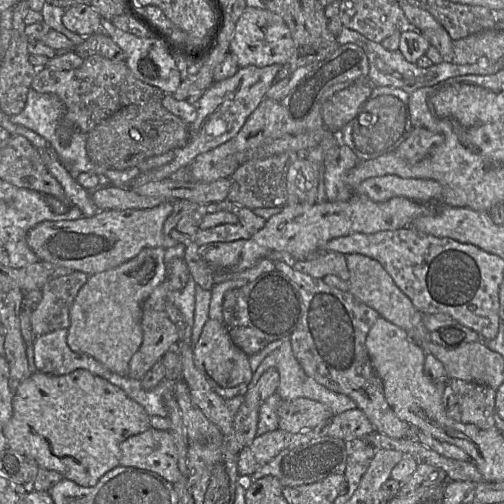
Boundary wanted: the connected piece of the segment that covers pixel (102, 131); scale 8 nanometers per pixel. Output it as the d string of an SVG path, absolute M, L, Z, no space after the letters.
M161 101L130 104L102 120L87 133L86 152L94 163L117 170L137 167L145 159L184 147L189 124L163 107Z

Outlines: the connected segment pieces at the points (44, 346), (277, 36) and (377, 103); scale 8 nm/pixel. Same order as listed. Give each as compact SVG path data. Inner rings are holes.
M58 329L35 337L33 354L36 371L55 376L77 369L88 370L99 377L113 373L92 356L71 350L67 344L67 334L67 329Z
M246 6L236 23L230 42L230 52L236 56L239 68L249 65L284 65L294 52L294 40L290 29L279 15L267 8Z
M390 86L373 87L355 118L340 130L341 143L351 148L360 161L395 151L413 129L408 108L409 95L402 89Z

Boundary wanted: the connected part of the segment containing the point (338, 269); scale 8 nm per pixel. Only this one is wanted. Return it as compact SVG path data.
M321 252L309 259L293 261L293 267L311 277L322 279L324 276L333 274L344 281L350 278L346 255L334 252Z

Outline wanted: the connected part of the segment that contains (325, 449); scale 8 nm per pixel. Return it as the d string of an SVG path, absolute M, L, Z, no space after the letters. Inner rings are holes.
M320 436L293 449L286 449L260 470L251 475L251 481L265 476L276 477L283 487L294 487L318 482L332 474L343 474L346 467L345 441Z

